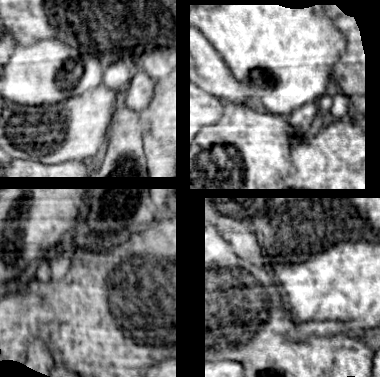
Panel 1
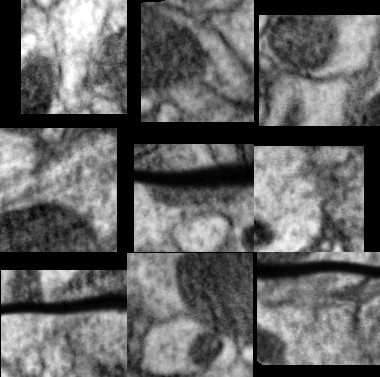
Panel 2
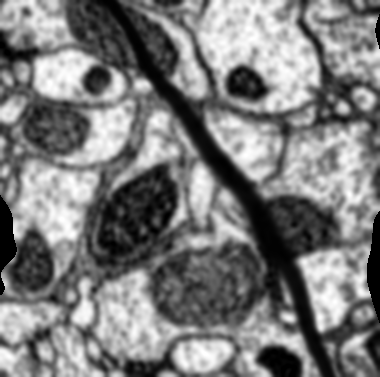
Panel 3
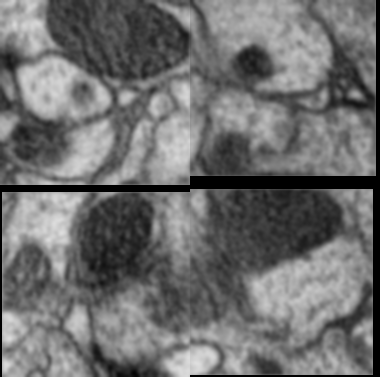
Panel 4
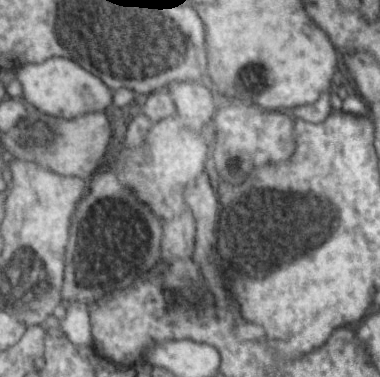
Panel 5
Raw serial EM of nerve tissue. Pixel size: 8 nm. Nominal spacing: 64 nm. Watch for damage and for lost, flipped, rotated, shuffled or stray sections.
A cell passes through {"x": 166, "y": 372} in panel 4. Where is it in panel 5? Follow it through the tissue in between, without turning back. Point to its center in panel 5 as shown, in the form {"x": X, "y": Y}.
{"x": 194, "y": 362}

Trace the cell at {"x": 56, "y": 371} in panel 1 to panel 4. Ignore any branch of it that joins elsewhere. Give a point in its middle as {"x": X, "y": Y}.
{"x": 78, "y": 324}

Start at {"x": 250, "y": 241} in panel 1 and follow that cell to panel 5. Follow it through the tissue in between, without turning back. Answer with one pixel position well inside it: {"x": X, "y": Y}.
{"x": 200, "y": 199}

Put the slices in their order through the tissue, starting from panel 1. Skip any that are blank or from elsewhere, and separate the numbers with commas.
1, 2, 3, 4, 5

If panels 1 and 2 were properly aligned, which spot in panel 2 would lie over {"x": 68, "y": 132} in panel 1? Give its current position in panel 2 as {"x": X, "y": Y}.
{"x": 337, "y": 42}

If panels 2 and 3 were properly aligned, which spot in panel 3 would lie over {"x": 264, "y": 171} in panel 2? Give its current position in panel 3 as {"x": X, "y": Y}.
{"x": 263, "y": 22}

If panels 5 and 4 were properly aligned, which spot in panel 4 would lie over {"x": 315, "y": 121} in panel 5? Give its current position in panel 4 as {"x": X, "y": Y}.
{"x": 316, "y": 110}

